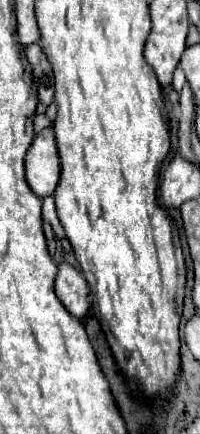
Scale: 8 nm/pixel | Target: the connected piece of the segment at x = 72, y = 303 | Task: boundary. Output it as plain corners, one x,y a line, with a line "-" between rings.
68,263
58,265
58,277
56,277
56,295
62,301
62,305
76,317
84,319
90,309
90,289
84,279
84,275
74,269

